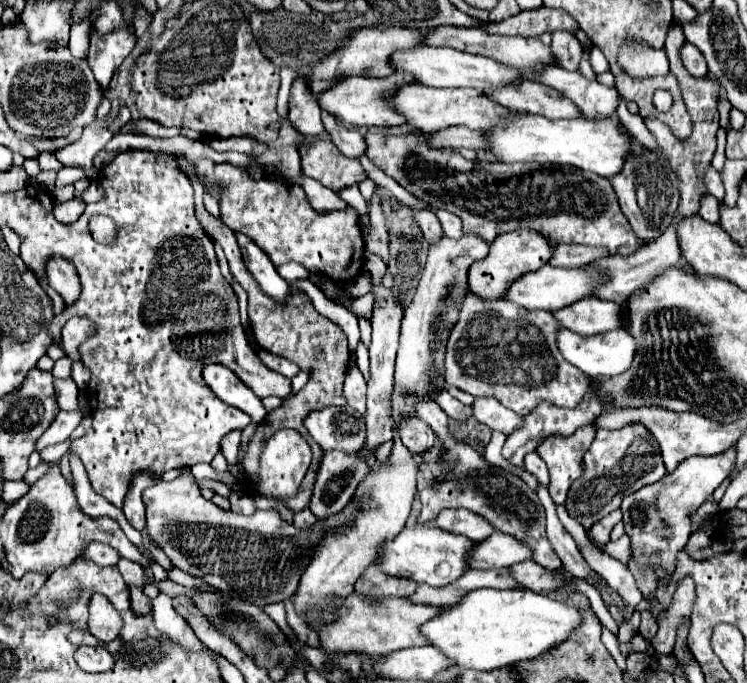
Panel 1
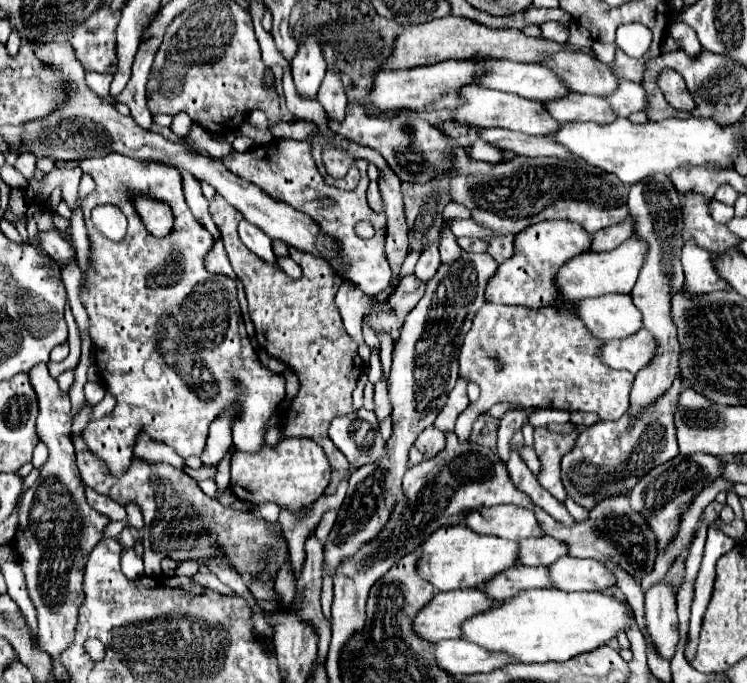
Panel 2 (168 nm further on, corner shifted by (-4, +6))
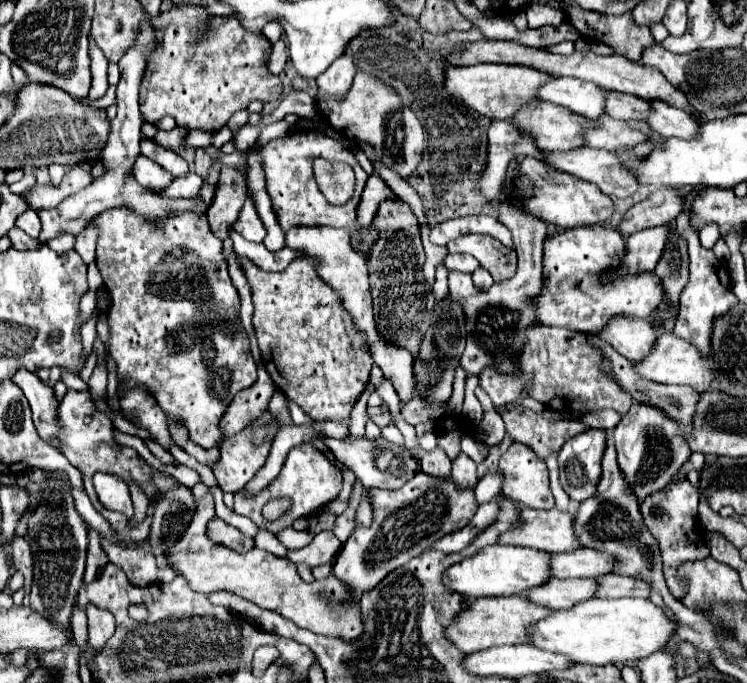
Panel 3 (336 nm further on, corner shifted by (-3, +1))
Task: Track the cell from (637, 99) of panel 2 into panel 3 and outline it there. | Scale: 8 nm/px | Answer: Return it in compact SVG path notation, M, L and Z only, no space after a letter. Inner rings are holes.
M651 101L651 105L655 109L651 111L647 123L655 133L663 137L681 137L681 139L693 137L693 133L697 133L697 125L701 125L701 121L693 119L689 113L679 111L675 107L667 107L661 101Z

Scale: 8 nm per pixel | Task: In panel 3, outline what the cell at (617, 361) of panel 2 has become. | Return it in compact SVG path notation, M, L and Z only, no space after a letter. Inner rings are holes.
M661 333L661 337L657 339L653 351L639 363L635 363L637 373L641 373L643 377L657 381L657 383L675 383L675 385L689 385L693 389L697 389L699 393L707 391L713 383L713 377L717 375L717 363L711 357L703 357L701 351L691 345L689 341L677 337L675 333Z

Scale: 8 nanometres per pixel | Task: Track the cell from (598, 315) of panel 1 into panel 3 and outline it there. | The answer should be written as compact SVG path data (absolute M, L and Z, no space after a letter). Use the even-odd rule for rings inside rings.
M615 317L601 333L615 351L625 355L629 361L637 361L653 349L653 341L657 341L657 331L649 325L649 321L629 319L629 317Z

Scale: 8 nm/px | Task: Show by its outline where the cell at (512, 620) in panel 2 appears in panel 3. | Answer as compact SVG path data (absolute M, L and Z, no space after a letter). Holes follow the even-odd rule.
M593 597L577 603L573 609L555 611L551 617L533 625L531 643L539 649L565 653L579 663L629 665L641 657L649 657L651 653L665 649L675 633L677 623L647 599Z

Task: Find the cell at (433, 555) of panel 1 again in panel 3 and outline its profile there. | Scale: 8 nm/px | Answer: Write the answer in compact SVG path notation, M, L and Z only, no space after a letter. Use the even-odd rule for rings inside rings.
M491 545L479 551L475 557L463 559L449 567L443 575L443 583L453 591L467 595L467 599L501 597L501 595L525 595L529 589L545 585L553 575L549 569L551 555L545 551L513 545Z

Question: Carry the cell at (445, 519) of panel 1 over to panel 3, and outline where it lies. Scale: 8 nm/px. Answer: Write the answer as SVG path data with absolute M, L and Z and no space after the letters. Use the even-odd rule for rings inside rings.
M525 509L517 529L507 531L501 537L501 545L533 547L547 553L567 553L579 549L581 543L575 537L573 519L569 511L549 509Z

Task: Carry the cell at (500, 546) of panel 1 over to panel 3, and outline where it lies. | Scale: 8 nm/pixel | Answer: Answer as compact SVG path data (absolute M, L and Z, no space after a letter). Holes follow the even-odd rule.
M577 549L573 553L559 553L551 559L553 575L559 579L597 579L615 571L615 559L595 549Z

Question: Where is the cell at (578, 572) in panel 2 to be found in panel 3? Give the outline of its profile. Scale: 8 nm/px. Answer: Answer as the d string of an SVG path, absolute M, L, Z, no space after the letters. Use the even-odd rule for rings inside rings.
M605 575L605 577L599 577L597 597L611 597L611 599L641 597L641 599L649 599L649 595L651 595L651 589L641 579L625 577L625 575Z

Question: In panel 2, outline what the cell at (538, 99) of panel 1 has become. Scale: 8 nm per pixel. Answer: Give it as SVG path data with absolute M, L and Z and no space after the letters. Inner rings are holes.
M570 92L570 96L562 96L562 100L546 100L542 104L550 112L550 116L560 122L584 120L608 124L610 120L616 118L614 112L610 110L610 104L604 98L586 96L580 92Z

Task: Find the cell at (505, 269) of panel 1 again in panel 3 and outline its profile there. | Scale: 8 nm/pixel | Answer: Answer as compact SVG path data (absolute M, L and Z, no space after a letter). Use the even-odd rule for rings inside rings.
M593 225L577 227L545 239L543 249L543 289L537 299L537 319L543 325L567 327L581 333L599 333L617 315L631 319L649 319L653 327L673 315L671 303L665 295L661 279L655 273L641 273L641 277L625 277L625 281L605 281L609 269L621 265L625 239L619 231Z

